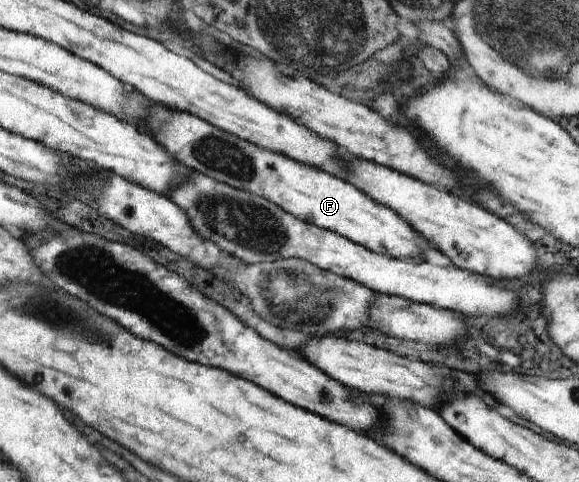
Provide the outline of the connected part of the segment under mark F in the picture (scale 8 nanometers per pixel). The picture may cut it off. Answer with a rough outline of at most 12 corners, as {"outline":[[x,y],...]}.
{"outline":[[154,101],[149,133],[191,171],[375,253],[418,258],[391,208],[320,167]]}

